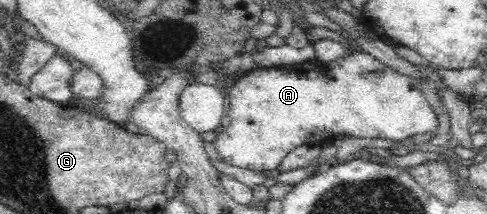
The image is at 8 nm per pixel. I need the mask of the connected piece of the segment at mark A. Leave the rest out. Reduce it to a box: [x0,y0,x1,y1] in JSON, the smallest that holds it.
[213,50,438,172]

